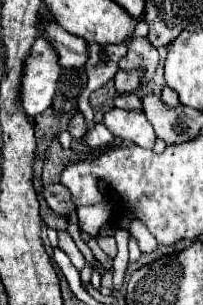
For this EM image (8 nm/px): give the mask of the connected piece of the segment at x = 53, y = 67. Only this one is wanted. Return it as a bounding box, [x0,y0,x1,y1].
[19,36,61,116]

